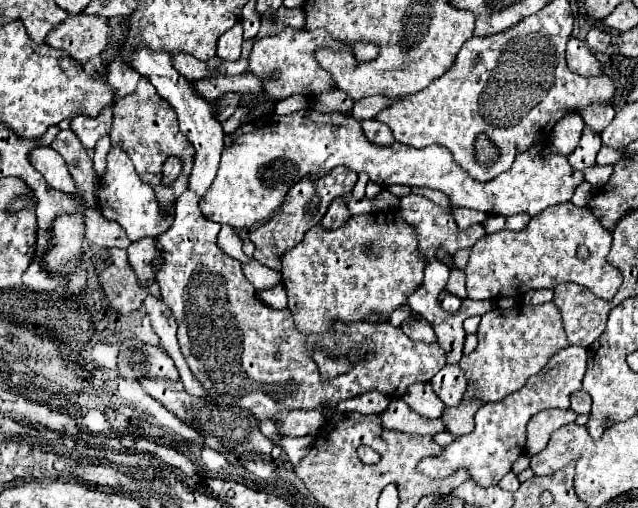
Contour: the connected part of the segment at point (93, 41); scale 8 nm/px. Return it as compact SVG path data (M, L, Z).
M71 16L59 24L45 38L51 48L67 52L73 60L85 64L93 56L99 56L111 38L109 20L103 16Z

